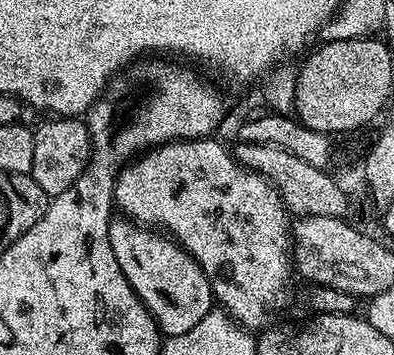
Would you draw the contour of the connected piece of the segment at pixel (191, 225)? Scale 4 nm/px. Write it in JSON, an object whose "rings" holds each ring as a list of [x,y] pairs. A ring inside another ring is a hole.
{"rings":[[[215,136],[195,137],[189,141],[167,141],[165,145],[158,145],[141,152],[139,156],[128,162],[120,174],[116,176],[115,204],[119,212],[128,220],[138,225],[151,227],[157,231],[163,231],[171,236],[177,245],[181,245],[187,253],[202,267],[206,279],[212,288],[215,304],[223,312],[227,313],[237,325],[244,326],[249,331],[263,331],[277,320],[276,316],[288,305],[292,297],[292,277],[294,278],[294,262],[292,259],[292,234],[290,232],[290,214],[284,207],[284,201],[278,195],[278,191],[262,175],[242,167],[234,156],[231,148],[227,149],[220,141],[215,141]]]}

